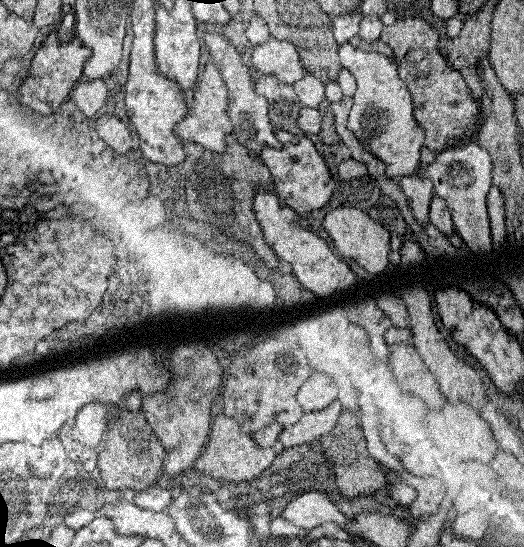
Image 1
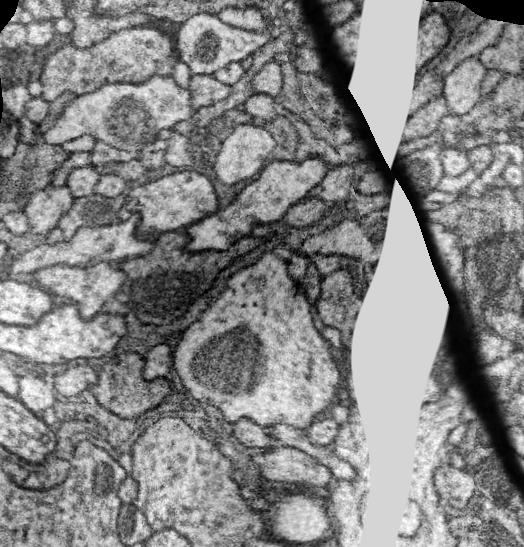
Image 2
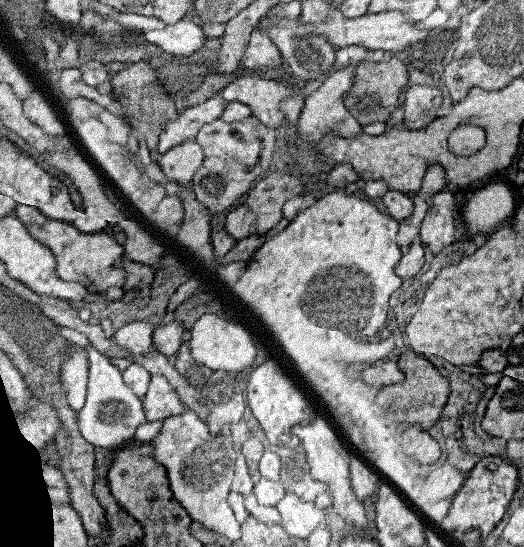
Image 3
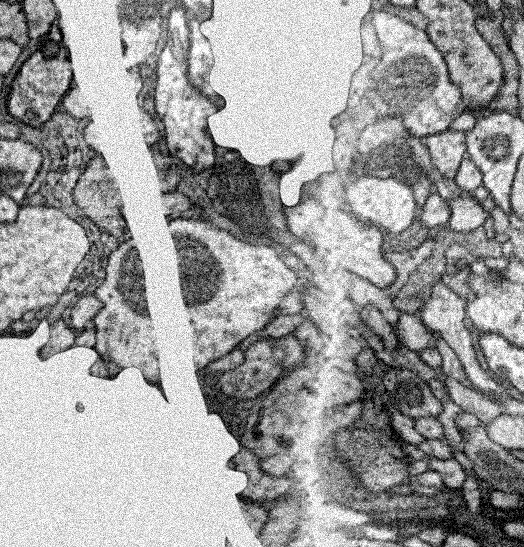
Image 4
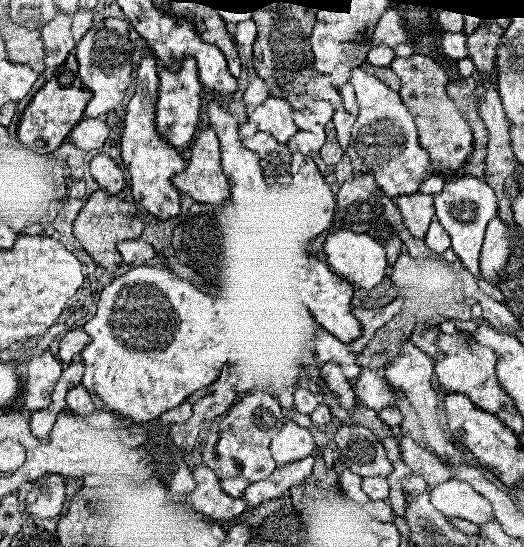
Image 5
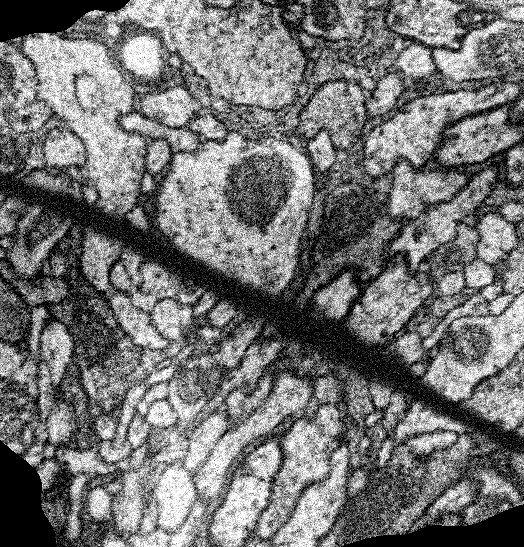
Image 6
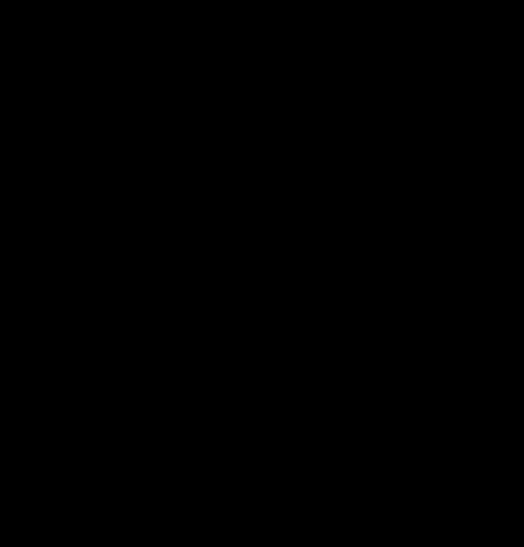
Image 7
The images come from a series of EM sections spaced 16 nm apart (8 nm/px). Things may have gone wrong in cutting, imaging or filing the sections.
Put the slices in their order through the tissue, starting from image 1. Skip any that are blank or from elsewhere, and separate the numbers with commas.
1, 6, 2, 3, 5, 4

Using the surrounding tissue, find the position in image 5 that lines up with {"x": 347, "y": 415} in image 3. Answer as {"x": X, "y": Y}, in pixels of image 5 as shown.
{"x": 191, "y": 226}

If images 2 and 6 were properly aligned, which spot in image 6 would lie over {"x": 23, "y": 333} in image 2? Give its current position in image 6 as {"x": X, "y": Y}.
{"x": 448, "y": 117}

